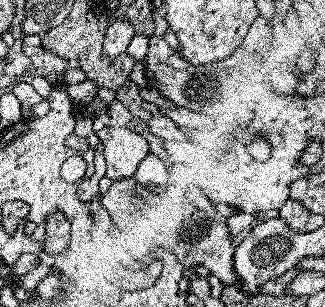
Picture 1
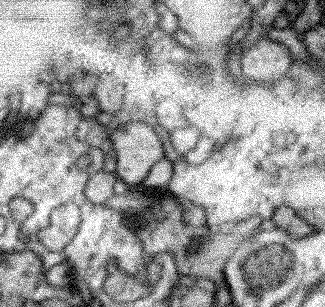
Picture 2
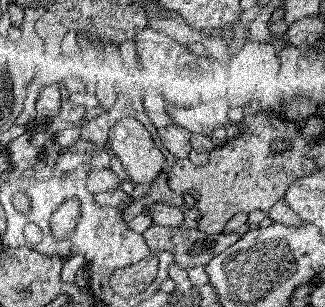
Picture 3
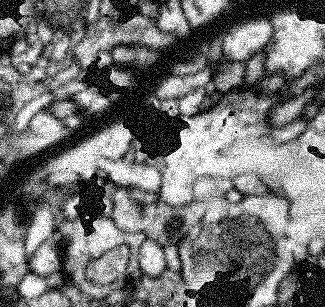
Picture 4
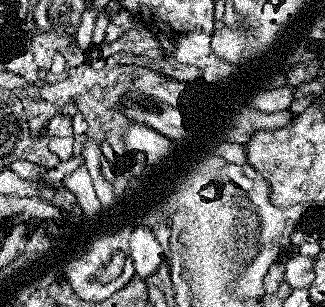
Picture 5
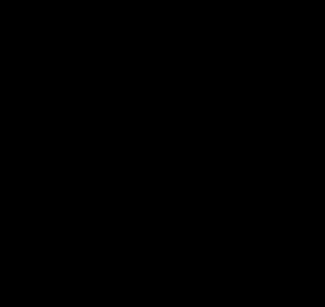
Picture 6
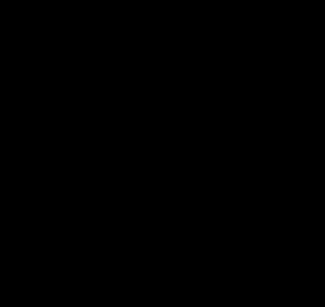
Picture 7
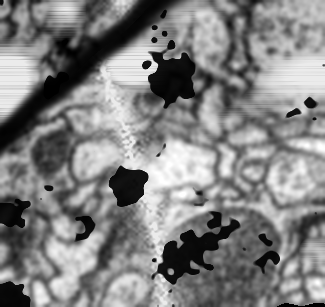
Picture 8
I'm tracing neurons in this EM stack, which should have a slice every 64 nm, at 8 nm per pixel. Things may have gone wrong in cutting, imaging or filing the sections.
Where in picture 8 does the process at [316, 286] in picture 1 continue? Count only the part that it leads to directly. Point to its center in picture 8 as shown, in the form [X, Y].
[316, 287]

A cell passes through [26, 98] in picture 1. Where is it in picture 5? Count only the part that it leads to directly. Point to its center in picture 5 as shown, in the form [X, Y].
[64, 149]

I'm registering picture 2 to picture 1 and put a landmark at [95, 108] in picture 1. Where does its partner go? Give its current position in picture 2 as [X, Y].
[111, 98]

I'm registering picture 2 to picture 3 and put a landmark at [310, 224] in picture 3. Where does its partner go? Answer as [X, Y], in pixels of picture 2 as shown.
[313, 229]

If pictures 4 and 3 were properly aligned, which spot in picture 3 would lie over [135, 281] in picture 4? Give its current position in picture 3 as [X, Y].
[160, 292]

